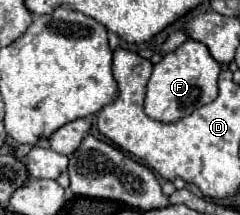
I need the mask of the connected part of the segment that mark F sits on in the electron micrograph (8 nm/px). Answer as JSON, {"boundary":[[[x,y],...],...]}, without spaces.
{"boundary":[[[186,39],[176,51],[162,57],[160,63],[154,65],[152,75],[148,79],[146,97],[144,97],[144,113],[160,123],[174,123],[202,105],[210,103],[218,95],[216,79],[220,75],[220,65],[212,59],[208,49],[192,39]]]}

